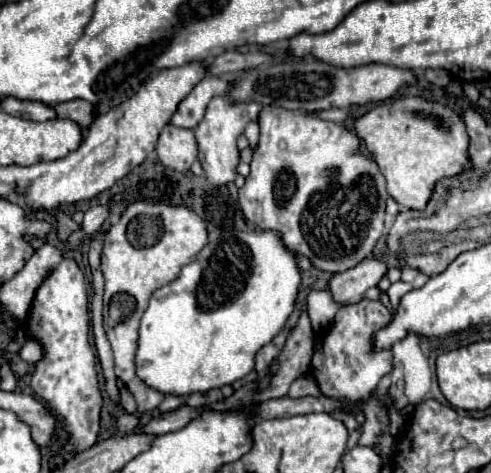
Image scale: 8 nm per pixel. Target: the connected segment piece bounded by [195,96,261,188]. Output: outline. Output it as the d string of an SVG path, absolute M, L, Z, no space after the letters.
M215 96L209 102L209 106L205 110L205 118L195 128L195 138L199 142L199 162L213 188L235 182L237 166L241 162L239 150L237 150L237 138L243 134L245 126L253 118L257 118L259 110L261 110L261 106L255 106L255 104L231 104L225 96Z

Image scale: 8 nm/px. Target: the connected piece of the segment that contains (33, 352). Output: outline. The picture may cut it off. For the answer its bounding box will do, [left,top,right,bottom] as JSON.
[19,340,43,364]

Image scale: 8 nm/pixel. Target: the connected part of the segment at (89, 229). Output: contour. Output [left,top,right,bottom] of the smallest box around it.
[67,206,109,250]

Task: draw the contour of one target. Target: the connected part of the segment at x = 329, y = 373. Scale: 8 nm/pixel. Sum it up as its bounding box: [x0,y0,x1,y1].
[311,300,393,402]

